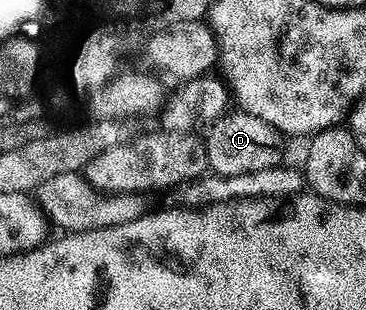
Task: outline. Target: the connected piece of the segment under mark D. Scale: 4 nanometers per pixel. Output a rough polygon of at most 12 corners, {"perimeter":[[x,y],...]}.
{"perimeter":[[235,110],[205,132],[214,175],[283,166],[284,136]]}

